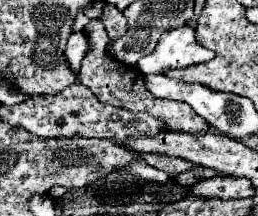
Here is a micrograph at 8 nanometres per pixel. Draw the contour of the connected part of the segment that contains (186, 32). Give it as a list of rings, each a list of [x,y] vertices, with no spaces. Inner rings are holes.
[[[184,24],[164,30],[150,56],[140,58],[138,68],[142,70],[142,74],[166,74],[168,70],[208,62],[212,58],[214,52],[200,46],[200,42],[196,40],[196,30],[190,24]]]

